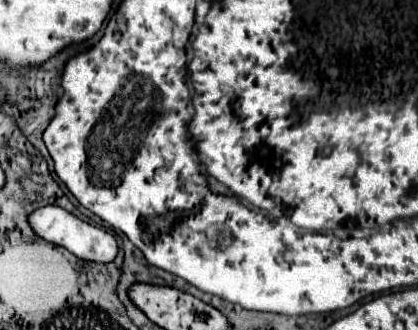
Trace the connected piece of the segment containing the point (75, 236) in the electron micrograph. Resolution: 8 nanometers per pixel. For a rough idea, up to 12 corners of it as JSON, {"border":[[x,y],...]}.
{"border":[[60,206],[28,218],[32,230],[82,260],[110,262],[112,233]]}

